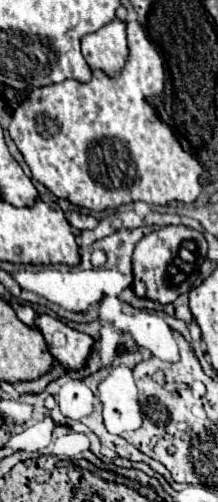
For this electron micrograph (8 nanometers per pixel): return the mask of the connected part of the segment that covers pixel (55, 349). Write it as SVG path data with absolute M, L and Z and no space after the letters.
M37 314L35 326L41 330L51 354L65 368L83 368L93 344L93 338L89 334L81 334L79 330L67 326L65 322L49 314Z

